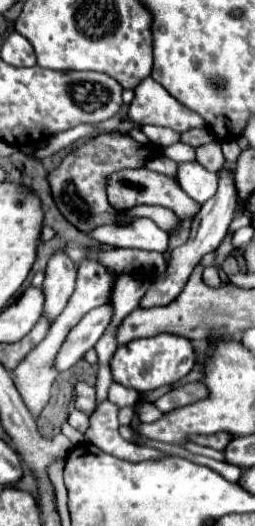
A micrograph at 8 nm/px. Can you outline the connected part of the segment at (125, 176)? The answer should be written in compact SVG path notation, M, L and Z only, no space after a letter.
M145 167L123 169L117 173L111 173L107 177L107 199L109 199L109 205L117 211L125 211L135 205L163 205L163 207L175 211L177 217L181 217L181 219L195 217L199 213L199 205L185 195L185 191L179 187L179 183L173 177L149 171Z

